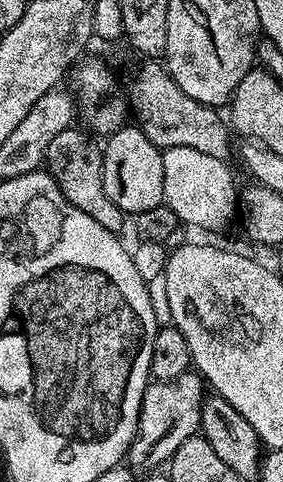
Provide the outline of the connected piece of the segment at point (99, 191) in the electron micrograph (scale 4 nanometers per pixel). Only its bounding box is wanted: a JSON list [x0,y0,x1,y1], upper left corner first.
[46,126,126,233]

